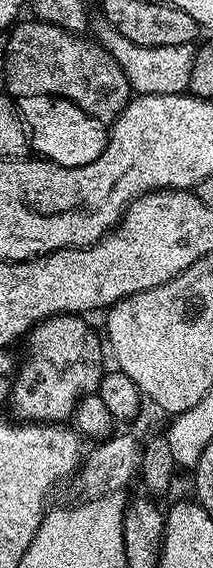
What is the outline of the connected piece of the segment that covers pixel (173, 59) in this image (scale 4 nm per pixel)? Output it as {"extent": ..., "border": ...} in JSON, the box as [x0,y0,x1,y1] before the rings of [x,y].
{"extent":[92,19,196,95],"border":[[[103,19],[92,22],[92,32],[96,40],[123,67],[123,75],[127,75],[127,83],[134,94],[140,95],[175,95],[184,93],[189,88],[191,79],[191,63],[195,63],[196,48],[193,45],[179,47],[143,47],[131,43],[131,39],[123,39],[115,27],[111,27]]]}

